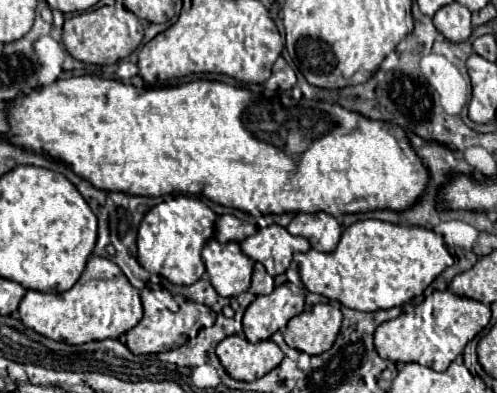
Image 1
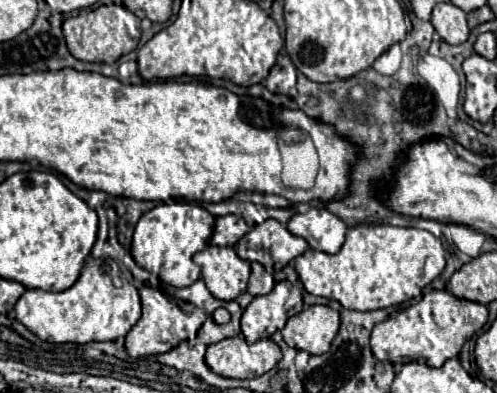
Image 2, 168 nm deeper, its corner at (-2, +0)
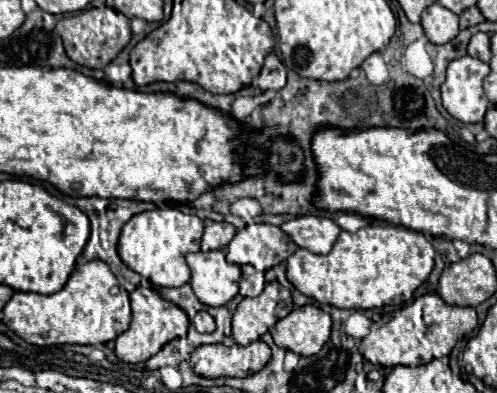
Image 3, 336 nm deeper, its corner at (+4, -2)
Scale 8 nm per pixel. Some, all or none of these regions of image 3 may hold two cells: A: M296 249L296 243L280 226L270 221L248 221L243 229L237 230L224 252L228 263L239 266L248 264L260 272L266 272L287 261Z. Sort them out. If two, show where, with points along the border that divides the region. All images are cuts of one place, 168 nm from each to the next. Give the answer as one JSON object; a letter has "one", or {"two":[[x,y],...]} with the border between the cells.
{"A":"one"}

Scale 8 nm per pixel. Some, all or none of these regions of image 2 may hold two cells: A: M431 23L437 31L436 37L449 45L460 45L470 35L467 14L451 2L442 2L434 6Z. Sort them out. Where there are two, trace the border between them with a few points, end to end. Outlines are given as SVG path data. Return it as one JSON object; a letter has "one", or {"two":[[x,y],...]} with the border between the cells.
{"A":"one"}

